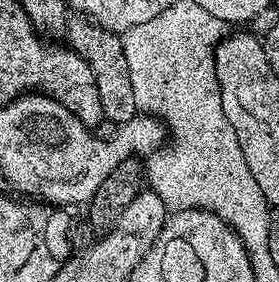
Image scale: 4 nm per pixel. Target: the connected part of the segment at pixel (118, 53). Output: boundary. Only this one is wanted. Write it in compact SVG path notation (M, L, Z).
M72 16L68 19L66 42L74 53L90 64L90 72L94 72L94 84L98 84L98 97L105 121L121 126L137 117L139 110L134 100L134 88L130 84L130 68L126 65L123 37L88 18Z

